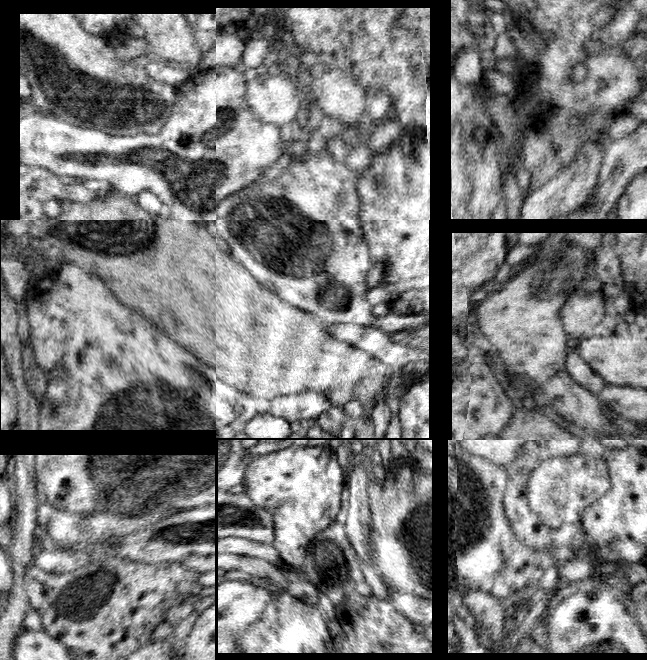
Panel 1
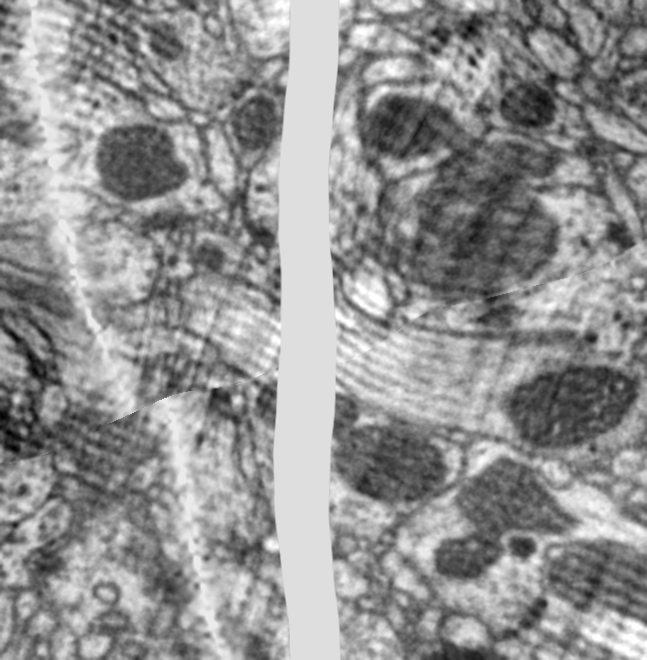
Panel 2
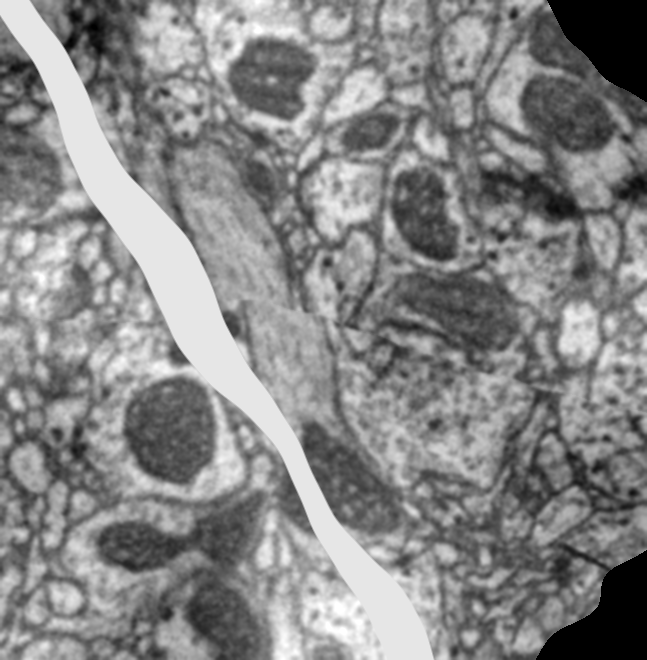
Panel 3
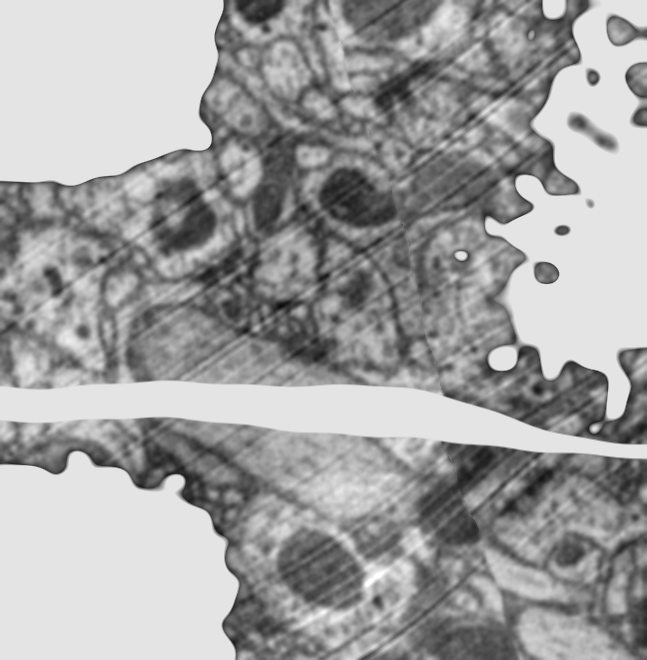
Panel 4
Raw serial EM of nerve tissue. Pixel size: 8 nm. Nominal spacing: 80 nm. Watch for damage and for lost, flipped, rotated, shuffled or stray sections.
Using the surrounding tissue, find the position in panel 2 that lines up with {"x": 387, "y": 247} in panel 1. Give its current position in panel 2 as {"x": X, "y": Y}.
{"x": 245, "y": 459}

